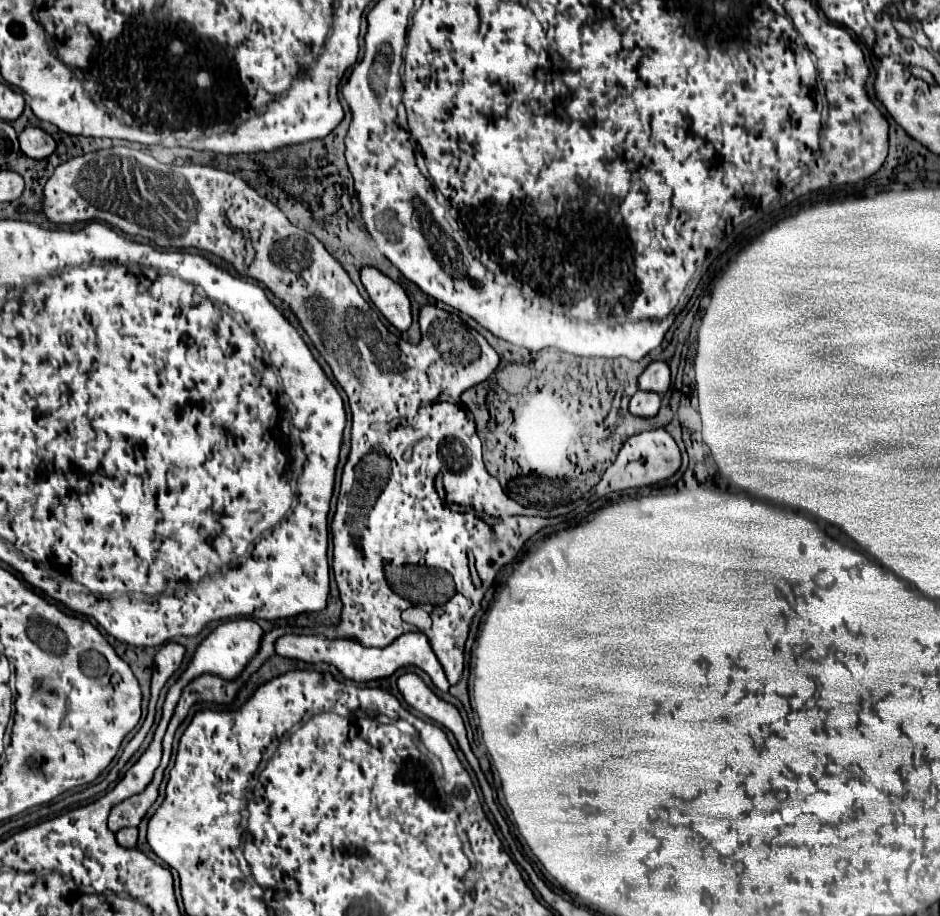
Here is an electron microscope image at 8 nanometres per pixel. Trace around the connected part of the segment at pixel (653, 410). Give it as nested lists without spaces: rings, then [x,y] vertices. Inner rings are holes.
[[[637,390],[629,402],[629,410],[635,416],[655,416],[661,408],[661,396],[655,392]]]

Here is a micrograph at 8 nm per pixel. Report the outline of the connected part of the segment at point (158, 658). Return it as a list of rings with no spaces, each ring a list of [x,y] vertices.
[[[167,642],[161,646],[161,650],[153,658],[153,678],[151,678],[151,702],[149,702],[149,718],[155,714],[155,702],[159,696],[159,690],[165,686],[169,676],[179,668],[183,660],[185,648],[177,642]]]

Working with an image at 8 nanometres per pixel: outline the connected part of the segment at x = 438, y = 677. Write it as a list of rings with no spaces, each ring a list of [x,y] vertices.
[[[407,632],[407,634],[403,634],[401,638],[397,638],[395,642],[391,642],[385,648],[361,646],[361,642],[357,642],[355,638],[325,638],[325,636],[287,634],[287,636],[277,638],[275,652],[279,656],[285,656],[285,658],[297,658],[297,660],[305,660],[305,662],[321,660],[321,662],[333,664],[335,668],[339,668],[343,672],[343,676],[347,676],[355,682],[369,682],[369,680],[377,680],[377,678],[387,678],[397,668],[403,668],[403,666],[411,664],[411,666],[419,666],[421,670],[425,670],[439,690],[447,692],[449,686],[451,686],[439,658],[435,656],[435,652],[429,644],[429,638],[423,632]]]

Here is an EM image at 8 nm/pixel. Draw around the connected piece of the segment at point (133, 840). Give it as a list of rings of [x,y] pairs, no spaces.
[[[123,828],[115,832],[115,838],[121,846],[125,848],[133,848],[137,844],[137,828]]]

